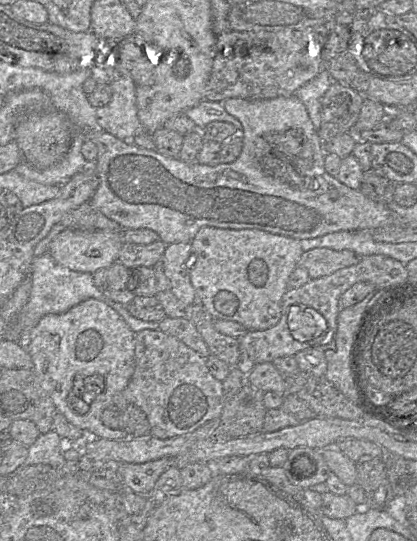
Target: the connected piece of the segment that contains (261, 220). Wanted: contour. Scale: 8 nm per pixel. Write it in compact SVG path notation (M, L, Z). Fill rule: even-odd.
M294 95L289 96L282 96L276 97L273 99L243 99L243 98L229 98L223 102L223 106L225 110L235 118L237 118L243 125L243 129L240 132L242 141L243 141L243 148L239 155L239 157L233 161L232 163L220 163L215 166L201 164L198 161L194 162L185 162L182 161L179 157L167 157L156 150L148 150L142 147L139 147L132 143L130 140L121 140L111 133L98 129L97 131L90 133L90 140L92 140L98 147L98 155L97 159L93 164L89 166L94 167L94 171L98 177L99 185L96 189L94 195L92 196L91 200L88 202L94 208L99 210L109 219L117 222L123 230L126 229L150 229L156 232L159 235L160 241L165 243L166 245L173 244L173 243L191 243L193 238L195 237L196 233L202 227L216 227L222 229L258 229L262 231L266 231L272 234L281 235L285 237L290 237L298 240L303 239L311 239L320 237L329 233L339 232L339 231L361 231L361 230L368 230L368 229L375 229L379 227L385 227L393 224L401 224L398 219L398 216L385 204L375 202L368 197L366 197L360 190L353 190L343 183L341 183L337 178L332 177L327 173L325 170L324 160L326 153L324 151L324 143L321 141L317 130L315 129L313 123L311 122L307 109L304 104ZM285 131L296 132L299 134L301 139L301 143L304 142L308 143L309 145L306 146L306 150L300 153L297 152L297 143L301 144L296 140L296 136L293 137L284 137ZM269 144L274 144L275 147L282 146L286 149L286 146L289 147L291 152L292 160L279 160L278 157L275 162L268 162L266 160L266 155L271 150L271 146ZM310 159L309 169L305 169L305 160Z

